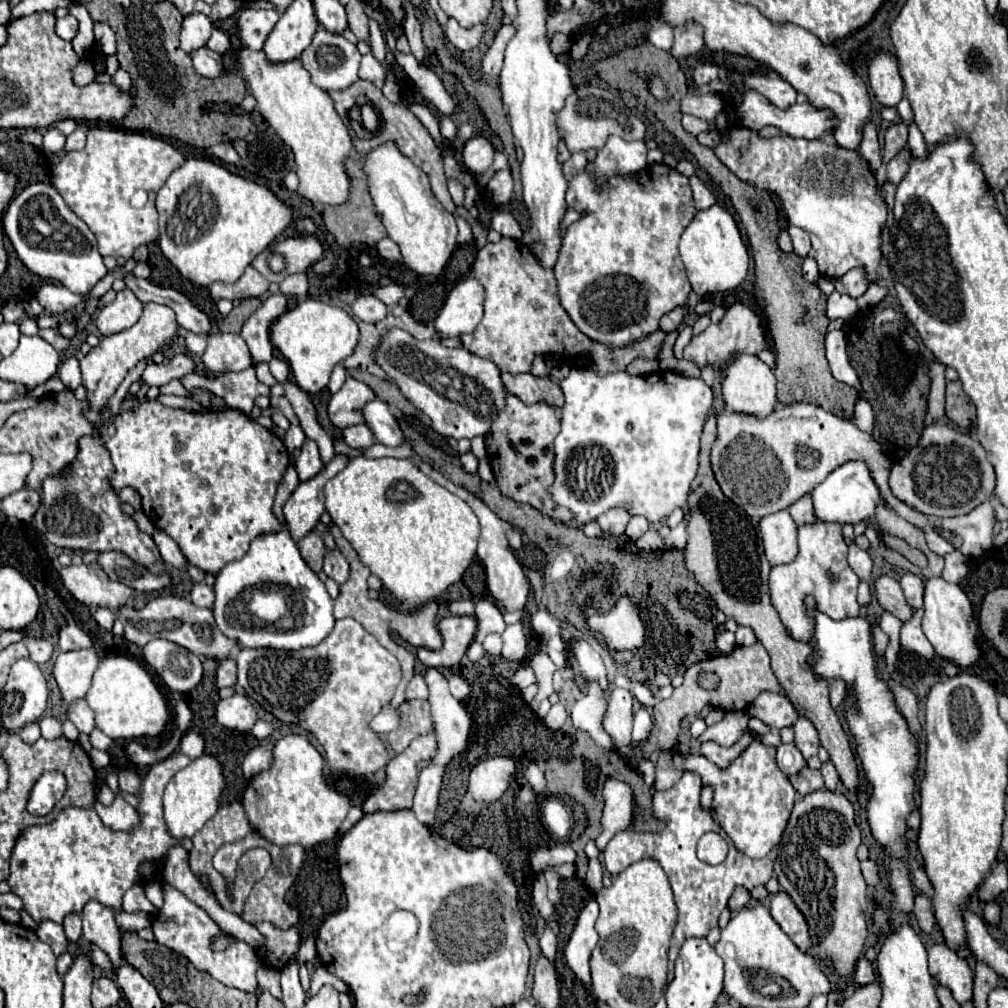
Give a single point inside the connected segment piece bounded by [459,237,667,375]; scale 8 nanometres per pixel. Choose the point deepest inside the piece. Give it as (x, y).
(523, 317)

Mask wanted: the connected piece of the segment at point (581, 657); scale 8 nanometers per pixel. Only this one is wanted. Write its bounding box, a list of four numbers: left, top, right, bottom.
[573,639,609,691]

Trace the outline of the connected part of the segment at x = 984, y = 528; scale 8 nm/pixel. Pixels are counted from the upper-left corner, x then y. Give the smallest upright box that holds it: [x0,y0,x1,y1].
[937,501,993,557]

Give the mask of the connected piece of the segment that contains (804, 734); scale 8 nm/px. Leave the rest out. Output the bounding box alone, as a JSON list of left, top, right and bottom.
[793,717,819,759]

